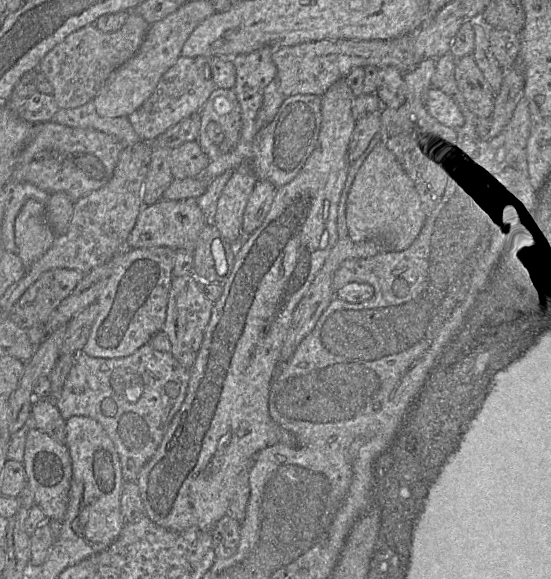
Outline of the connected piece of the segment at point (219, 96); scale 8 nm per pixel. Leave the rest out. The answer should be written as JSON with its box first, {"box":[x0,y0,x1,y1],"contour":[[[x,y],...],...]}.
{"box":[200,88,242,152],"contour":[[[216,88],[200,110],[201,126],[211,122],[221,124],[225,138],[219,145],[222,152],[231,151],[242,131],[241,107],[234,89]]]}

